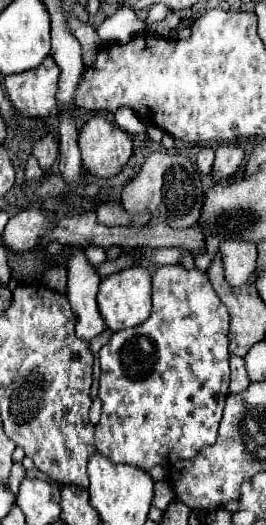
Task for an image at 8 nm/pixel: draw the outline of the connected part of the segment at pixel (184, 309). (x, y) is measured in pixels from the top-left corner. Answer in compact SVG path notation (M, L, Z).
M162 265L156 267L154 275L152 275L152 315L140 323L138 327L132 329L120 329L116 333L112 333L110 341L100 349L98 359L100 359L100 391L98 397L102 401L102 415L100 421L94 427L94 443L98 453L102 453L104 457L112 459L114 463L128 463L128 465L136 465L144 471L150 471L156 465L170 465L174 461L180 459L192 459L198 455L198 449L202 449L204 445L214 445L216 435L218 435L218 425L222 419L222 411L224 411L224 401L228 397L228 325L230 325L230 317L228 311L224 307L224 303L218 299L208 275L196 267L186 269L182 265Z

